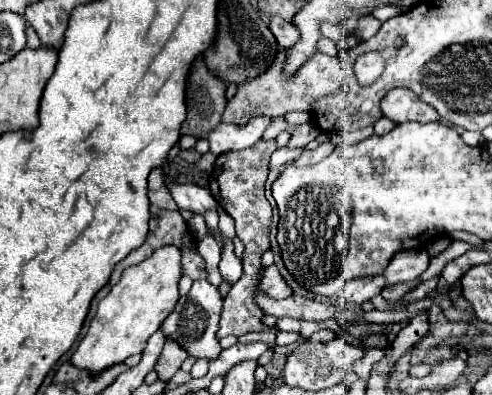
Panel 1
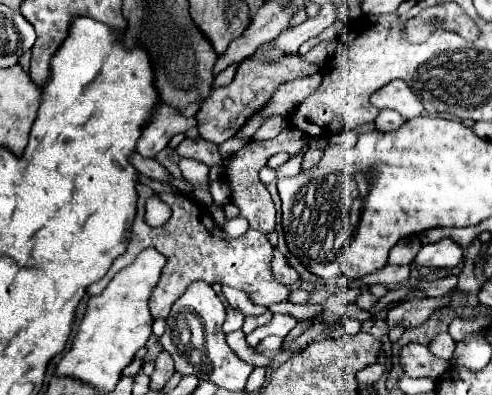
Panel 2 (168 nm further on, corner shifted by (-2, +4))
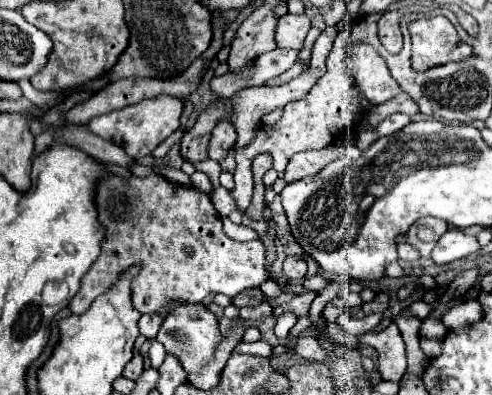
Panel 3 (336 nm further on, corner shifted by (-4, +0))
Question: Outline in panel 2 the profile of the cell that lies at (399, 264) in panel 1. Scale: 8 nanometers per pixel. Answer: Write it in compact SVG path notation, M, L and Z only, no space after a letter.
M440 240L434 244L426 244L414 258L416 266L424 268L454 268L462 262L464 252L452 240Z

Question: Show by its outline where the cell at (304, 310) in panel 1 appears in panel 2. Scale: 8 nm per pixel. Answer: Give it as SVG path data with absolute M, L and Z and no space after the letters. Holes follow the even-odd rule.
M144 184L138 186L138 214L136 214L136 220L132 226L132 240L128 244L128 250L114 260L112 268L108 270L102 280L94 282L88 288L88 294L92 294L92 296L100 294L123 266L132 264L136 260L136 256L144 248L150 248L150 246L154 246L168 258L168 264L162 272L162 282L156 286L154 296L150 300L150 312L154 318L166 318L170 314L174 300L178 300L184 294L186 286L194 280L204 280L208 284L220 282L220 284L244 290L250 296L250 300L260 306L272 306L272 304L290 300L290 288L278 284L272 276L270 262L272 262L274 248L270 246L268 238L262 232L248 230L240 238L230 238L224 230L220 230L216 226L216 222L212 220L206 206L194 202L188 196L156 194L156 192L152 192L152 188L148 188ZM150 196L158 196L162 202L166 202L172 208L172 218L164 226L152 228L144 220L146 198L150 198Z

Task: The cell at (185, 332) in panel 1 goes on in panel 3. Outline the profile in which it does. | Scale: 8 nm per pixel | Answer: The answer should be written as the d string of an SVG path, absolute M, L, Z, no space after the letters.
M182 304L174 310L170 310L170 316L164 318L156 340L164 344L166 352L178 356L186 372L196 372L202 368L214 354L216 346L222 340L222 334L218 330L218 318L206 310L202 304Z

